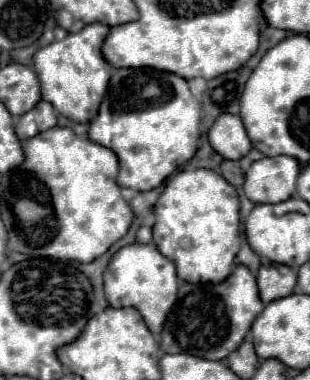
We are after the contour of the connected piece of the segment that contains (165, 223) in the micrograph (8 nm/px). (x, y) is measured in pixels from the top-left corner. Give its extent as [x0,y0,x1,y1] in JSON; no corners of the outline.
[153,170,239,282]

